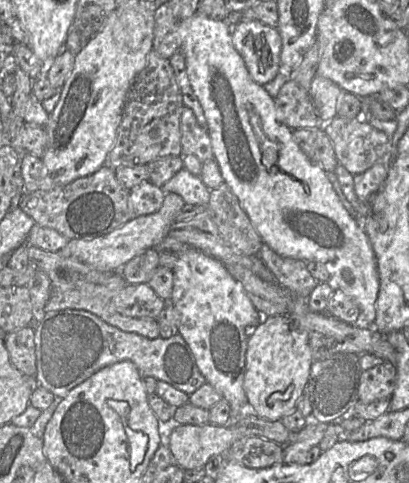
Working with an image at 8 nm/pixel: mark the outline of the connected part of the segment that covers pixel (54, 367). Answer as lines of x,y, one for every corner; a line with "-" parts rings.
79,309
45,313
41,322
33,316
28,326
35,329
37,384
57,398
66,397
71,389
100,369
125,360
135,364
142,378
154,377
188,395
206,382
189,345
179,333
170,338
159,336
149,339
134,332
122,331
95,314

